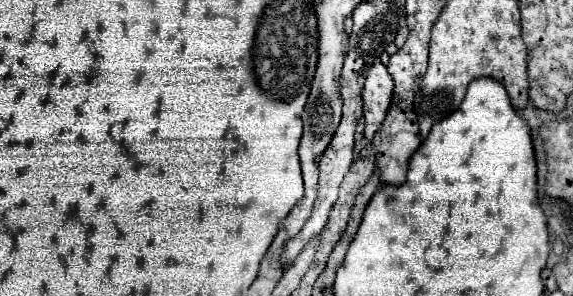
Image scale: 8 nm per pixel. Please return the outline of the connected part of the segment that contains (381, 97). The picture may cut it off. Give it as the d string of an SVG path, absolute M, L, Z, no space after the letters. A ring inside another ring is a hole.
M375 59L369 67L363 67L363 117L365 117L365 137L371 141L393 95L393 79L381 59Z

